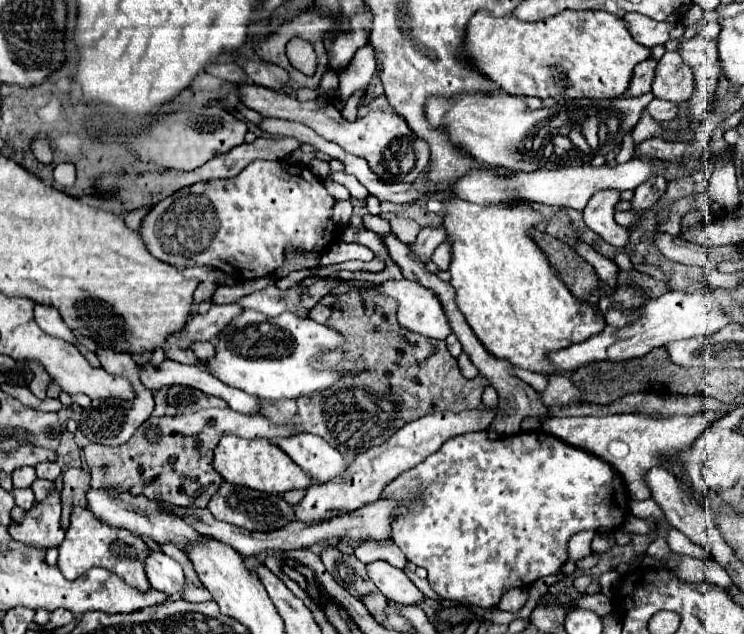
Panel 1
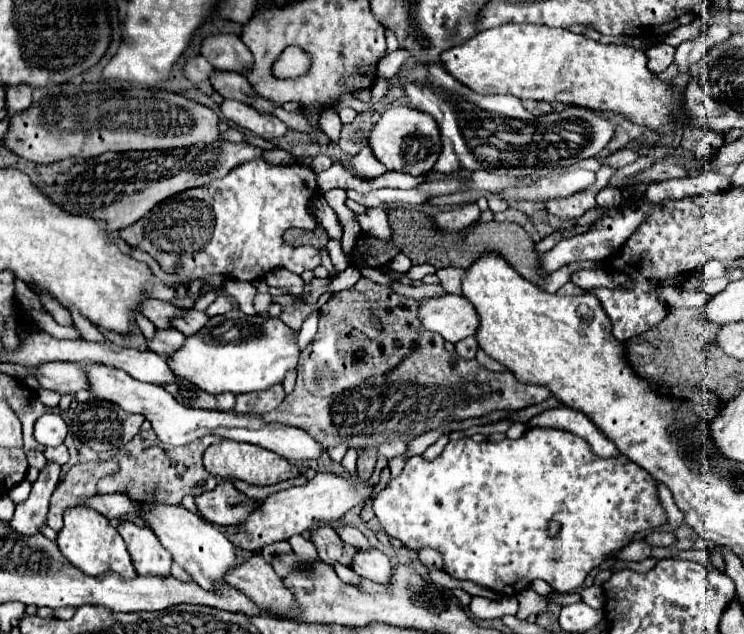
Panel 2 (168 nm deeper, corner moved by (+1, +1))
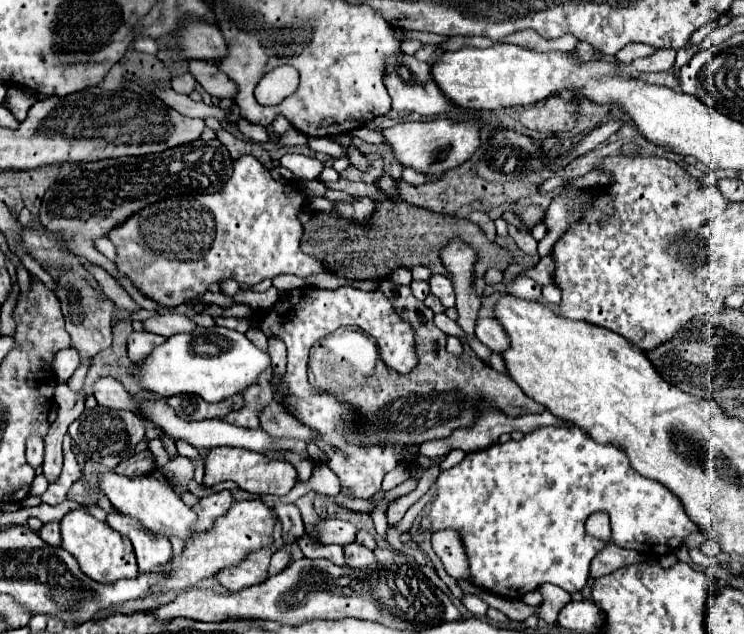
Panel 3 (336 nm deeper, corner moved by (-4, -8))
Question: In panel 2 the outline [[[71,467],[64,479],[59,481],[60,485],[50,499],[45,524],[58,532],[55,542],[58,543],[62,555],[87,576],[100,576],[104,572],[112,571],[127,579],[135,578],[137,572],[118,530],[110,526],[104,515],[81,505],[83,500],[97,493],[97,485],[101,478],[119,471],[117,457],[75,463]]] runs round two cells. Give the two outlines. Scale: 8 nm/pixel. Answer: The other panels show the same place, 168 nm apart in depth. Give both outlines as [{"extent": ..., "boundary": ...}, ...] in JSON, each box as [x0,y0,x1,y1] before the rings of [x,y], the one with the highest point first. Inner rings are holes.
[{"extent":[45,457,119,532],"boundary":[[[117,457],[75,463],[71,467],[64,479],[59,481],[60,485],[49,502],[45,525],[56,532],[62,529],[63,513],[67,508],[79,506],[83,500],[93,497],[100,479],[119,471]]]},{"extent":[57,505,137,579],"boundary":[[[84,505],[67,508],[63,513],[62,529],[57,533],[60,551],[65,558],[87,576],[100,576],[104,572],[117,572],[119,576],[132,579],[137,572],[126,544],[116,528],[108,523],[104,515]]]}]

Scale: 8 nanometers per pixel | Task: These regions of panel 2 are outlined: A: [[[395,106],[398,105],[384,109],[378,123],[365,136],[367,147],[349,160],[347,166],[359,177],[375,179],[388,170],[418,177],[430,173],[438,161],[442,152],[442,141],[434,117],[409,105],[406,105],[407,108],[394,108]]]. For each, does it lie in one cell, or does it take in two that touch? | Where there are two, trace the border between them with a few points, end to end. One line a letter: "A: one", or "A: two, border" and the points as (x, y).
A: two, border (367, 147), (376, 158), (387, 170)

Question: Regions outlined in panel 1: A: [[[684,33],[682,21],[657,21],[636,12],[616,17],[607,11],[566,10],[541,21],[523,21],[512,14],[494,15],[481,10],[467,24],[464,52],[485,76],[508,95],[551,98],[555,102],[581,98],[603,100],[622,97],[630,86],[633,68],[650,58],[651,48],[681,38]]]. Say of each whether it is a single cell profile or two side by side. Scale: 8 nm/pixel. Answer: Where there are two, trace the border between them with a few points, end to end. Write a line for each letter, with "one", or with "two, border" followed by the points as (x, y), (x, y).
A: two, border (624, 17), (633, 39), (650, 50)

